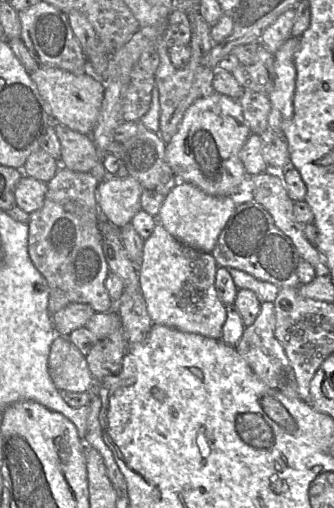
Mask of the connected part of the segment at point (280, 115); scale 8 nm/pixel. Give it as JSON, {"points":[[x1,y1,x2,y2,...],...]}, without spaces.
{"points":[[292,36,274,54,275,85,268,94,271,103,268,125,276,133,283,132,283,123,292,119,294,114,297,77,294,57,299,44,300,37]]}

